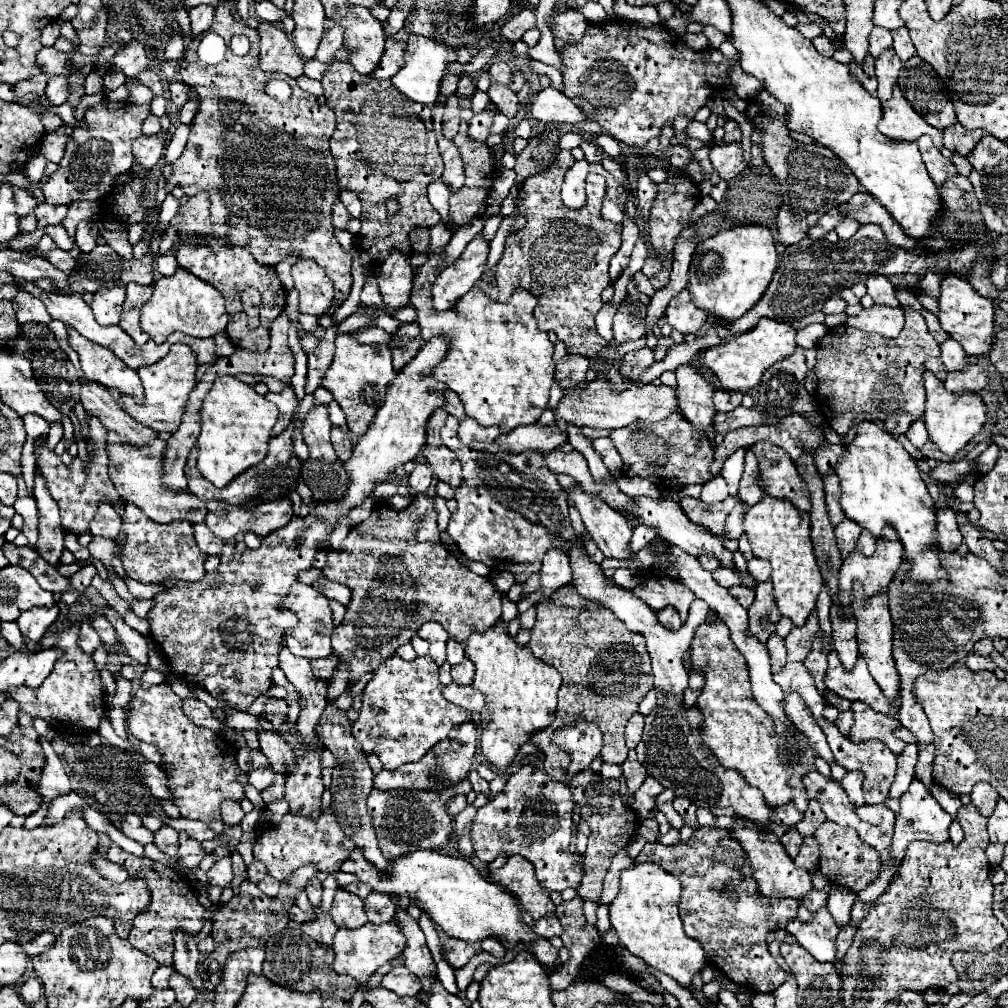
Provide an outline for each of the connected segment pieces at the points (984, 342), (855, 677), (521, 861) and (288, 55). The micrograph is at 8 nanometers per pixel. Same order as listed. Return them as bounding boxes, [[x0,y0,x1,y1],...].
[[938,274,994,356],[826,652,880,710],[488,856,556,920],[260,22,304,78]]

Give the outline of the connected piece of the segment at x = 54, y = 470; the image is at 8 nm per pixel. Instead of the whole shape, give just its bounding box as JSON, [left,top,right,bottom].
[36,414,120,536]

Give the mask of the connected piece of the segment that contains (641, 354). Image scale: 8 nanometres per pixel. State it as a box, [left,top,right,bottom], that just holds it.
[620,348,654,380]

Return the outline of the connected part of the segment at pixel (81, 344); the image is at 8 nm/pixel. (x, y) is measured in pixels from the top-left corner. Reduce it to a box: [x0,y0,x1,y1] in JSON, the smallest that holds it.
[68,328,144,402]

